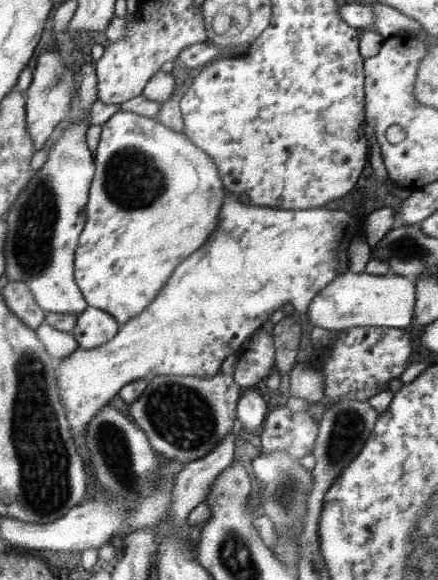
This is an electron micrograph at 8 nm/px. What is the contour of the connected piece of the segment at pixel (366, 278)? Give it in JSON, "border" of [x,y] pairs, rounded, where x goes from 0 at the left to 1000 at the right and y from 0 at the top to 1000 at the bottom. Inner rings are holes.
{"border":[[[790,466],[749,488],[703,526],[692,545],[721,567],[772,569],[813,562],[927,564],[941,557],[950,522],[947,486],[886,471],[849,474]]]}

